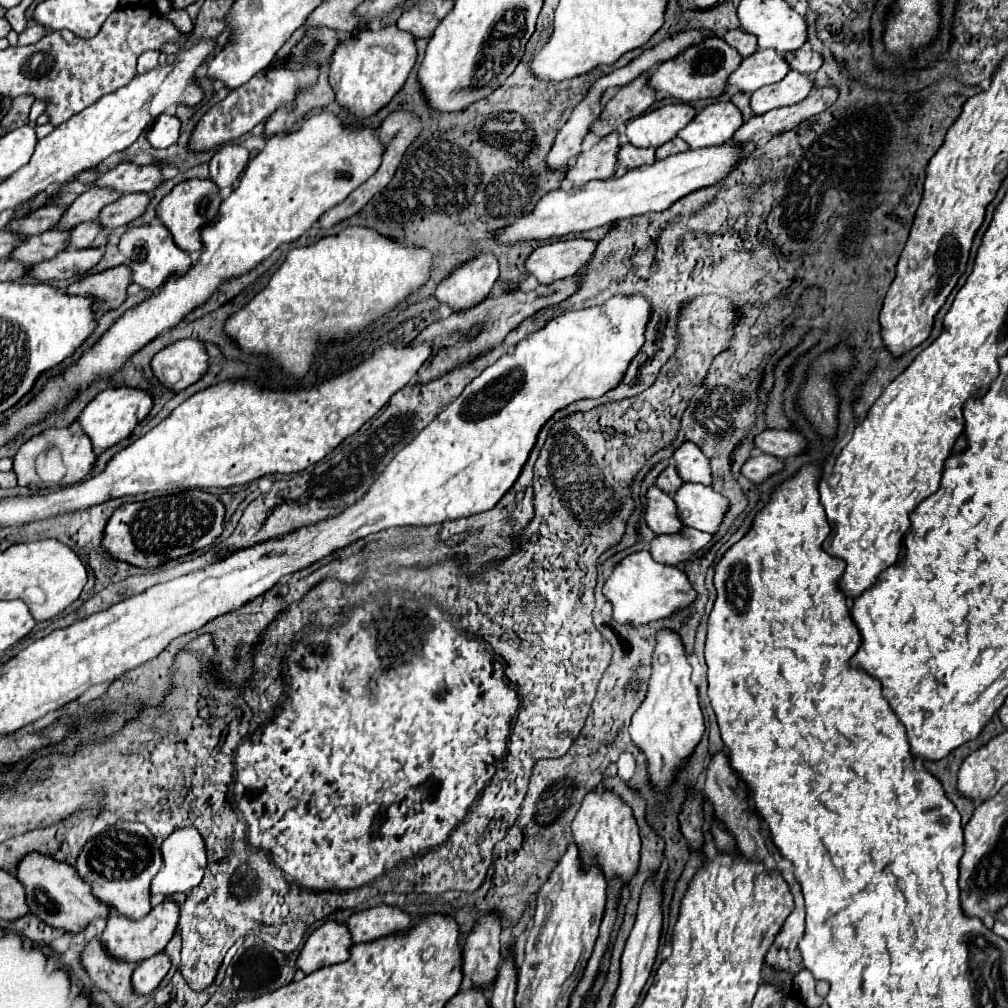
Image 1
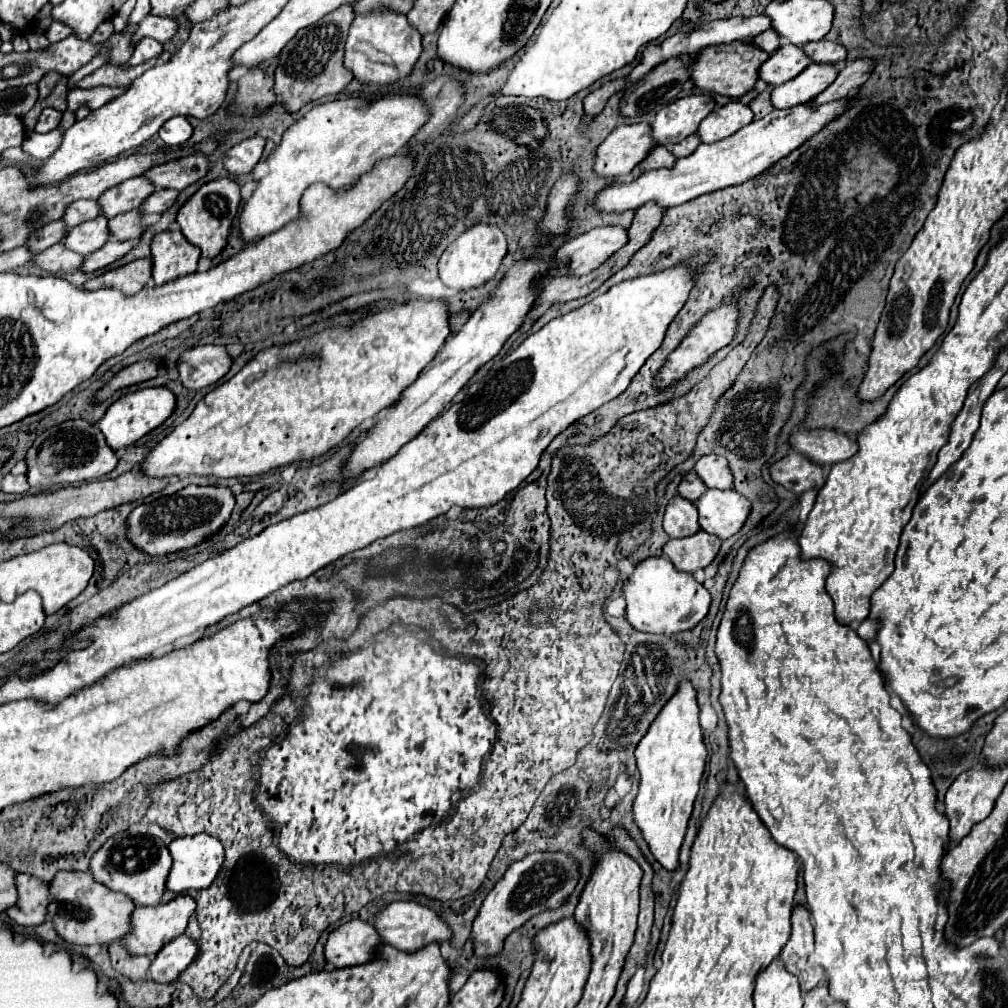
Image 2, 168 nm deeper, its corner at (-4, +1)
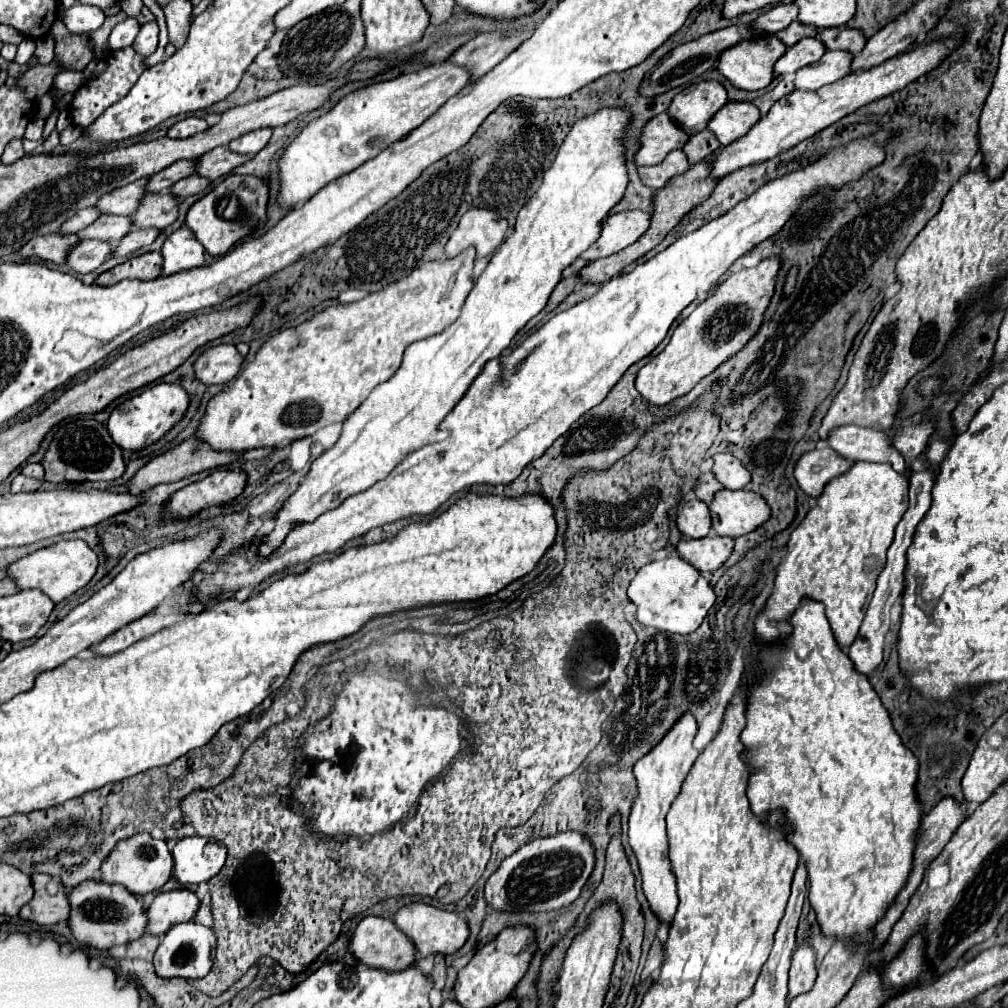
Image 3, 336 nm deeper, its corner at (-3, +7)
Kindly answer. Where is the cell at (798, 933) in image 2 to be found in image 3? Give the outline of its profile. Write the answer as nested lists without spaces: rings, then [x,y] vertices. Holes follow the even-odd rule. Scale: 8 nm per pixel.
[[[801,942],[791,956],[791,970],[789,970],[789,992],[791,998],[803,992],[809,992],[817,978],[817,962],[815,950],[809,942]]]

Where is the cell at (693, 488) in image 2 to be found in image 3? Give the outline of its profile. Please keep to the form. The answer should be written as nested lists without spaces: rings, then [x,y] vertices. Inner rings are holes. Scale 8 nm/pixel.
[[[705,472],[705,474],[701,474],[699,478],[697,478],[697,486],[695,486],[695,496],[699,498],[699,500],[703,500],[705,504],[709,504],[711,502],[711,496],[717,492],[717,490],[721,490],[723,486],[715,480],[715,476],[713,476],[713,472]]]

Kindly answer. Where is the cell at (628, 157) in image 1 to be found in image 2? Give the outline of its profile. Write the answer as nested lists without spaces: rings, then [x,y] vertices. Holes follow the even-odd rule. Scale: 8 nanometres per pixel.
[[[658,146],[658,148],[652,150],[652,154],[648,154],[648,156],[632,170],[632,178],[638,178],[644,170],[654,170],[654,168],[672,166],[672,162],[676,162],[676,156],[674,156],[666,146]]]

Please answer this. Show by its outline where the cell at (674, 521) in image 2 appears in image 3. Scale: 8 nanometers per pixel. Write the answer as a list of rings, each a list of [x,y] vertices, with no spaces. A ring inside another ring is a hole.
[[[697,498],[685,500],[677,510],[677,528],[687,538],[707,536],[709,528],[711,528],[709,508]]]

